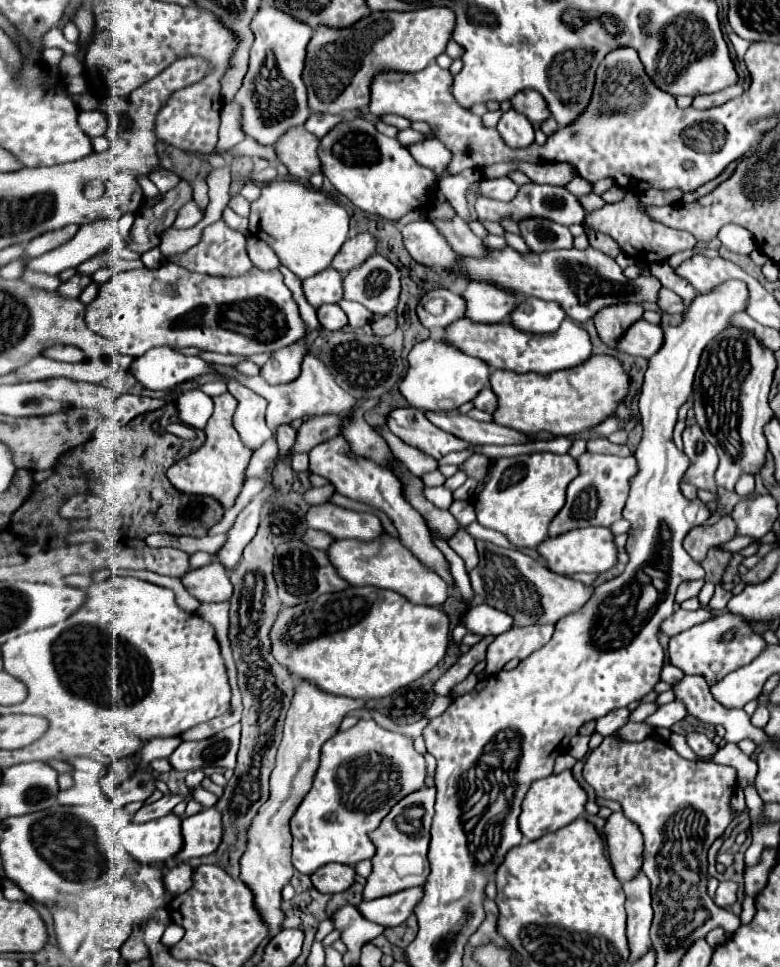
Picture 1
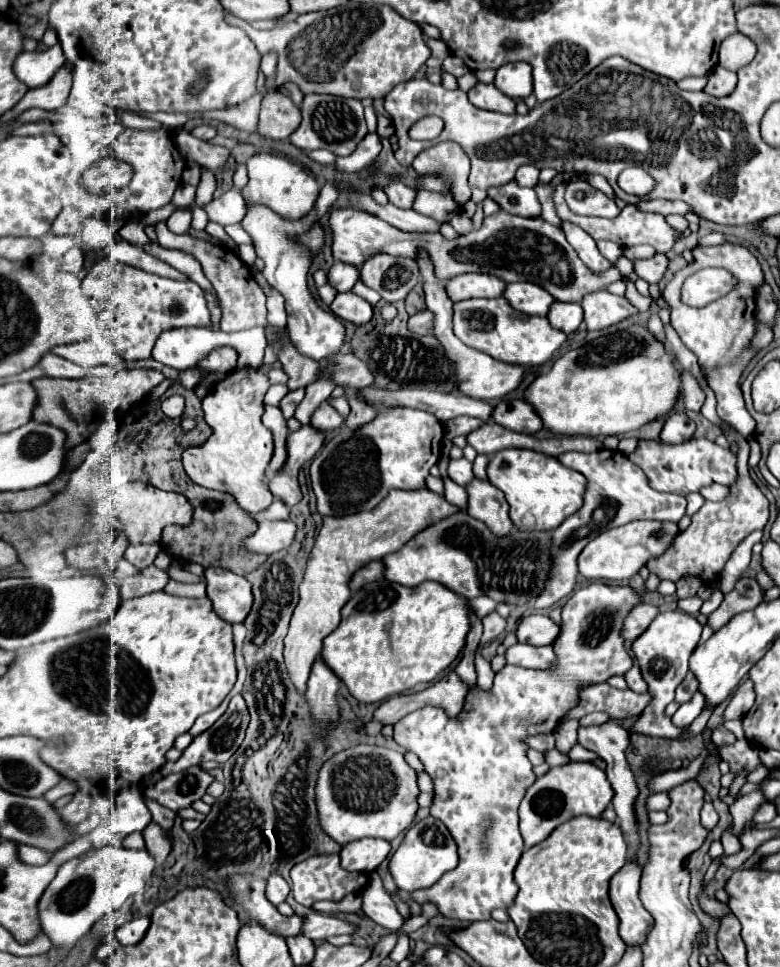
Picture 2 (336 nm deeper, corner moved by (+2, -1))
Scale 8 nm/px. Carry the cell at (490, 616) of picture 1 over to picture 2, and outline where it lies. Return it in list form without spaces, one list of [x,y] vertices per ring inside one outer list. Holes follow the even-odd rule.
[[[531,615],[519,621],[517,639],[519,643],[529,643],[529,645],[553,645],[559,631],[561,627],[547,615]]]

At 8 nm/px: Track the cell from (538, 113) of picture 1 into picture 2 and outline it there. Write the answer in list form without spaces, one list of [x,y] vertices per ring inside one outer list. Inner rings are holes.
[[[505,63],[497,69],[495,87],[503,91],[507,97],[523,99],[533,91],[531,67],[527,63]]]

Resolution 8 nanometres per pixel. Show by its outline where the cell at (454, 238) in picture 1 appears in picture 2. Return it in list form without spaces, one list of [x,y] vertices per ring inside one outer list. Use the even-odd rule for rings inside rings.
[[[391,181],[391,183],[387,183],[387,185],[383,187],[383,191],[387,193],[389,203],[393,203],[393,205],[397,205],[397,207],[401,207],[401,209],[411,209],[413,199],[415,199],[415,195],[417,195],[413,187],[407,187],[407,185],[401,183],[401,181]]]

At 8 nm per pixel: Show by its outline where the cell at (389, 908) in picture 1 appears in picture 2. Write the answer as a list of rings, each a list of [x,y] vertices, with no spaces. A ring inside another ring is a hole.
[[[311,911],[303,917],[303,927],[301,927],[301,933],[305,937],[309,937],[311,941],[323,941],[327,937],[333,937],[333,935],[351,935],[355,931],[355,927],[347,921],[341,921],[333,915],[323,915],[323,913],[317,913],[317,911]]]

